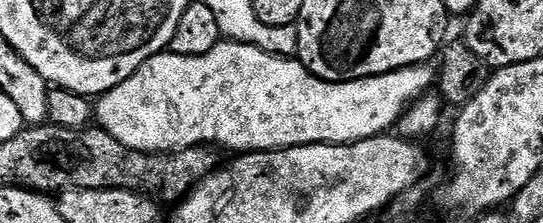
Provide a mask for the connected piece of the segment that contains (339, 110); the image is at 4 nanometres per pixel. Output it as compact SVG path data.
M227 40L213 46L213 50L209 50L209 54L201 54L200 56L182 56L170 50L158 52L153 58L146 60L133 75L125 78L125 82L121 82L113 90L104 92L102 96L98 97L97 103L94 105L94 119L97 121L98 127L113 138L117 138L117 142L121 142L127 148L138 152L176 152L182 148L214 146L219 150L232 148L232 153L242 154L245 152L273 152L276 148L296 148L302 144L352 144L365 138L382 136L388 130L394 129L402 120L404 112L419 97L428 95L432 91L436 80L435 68L433 70L427 64L415 64L412 68L402 68L396 72L370 76L364 80L344 80L342 84L331 84L328 80L321 79L320 76L314 76L305 65L299 63L298 59L277 56L252 44L240 44L237 40Z

